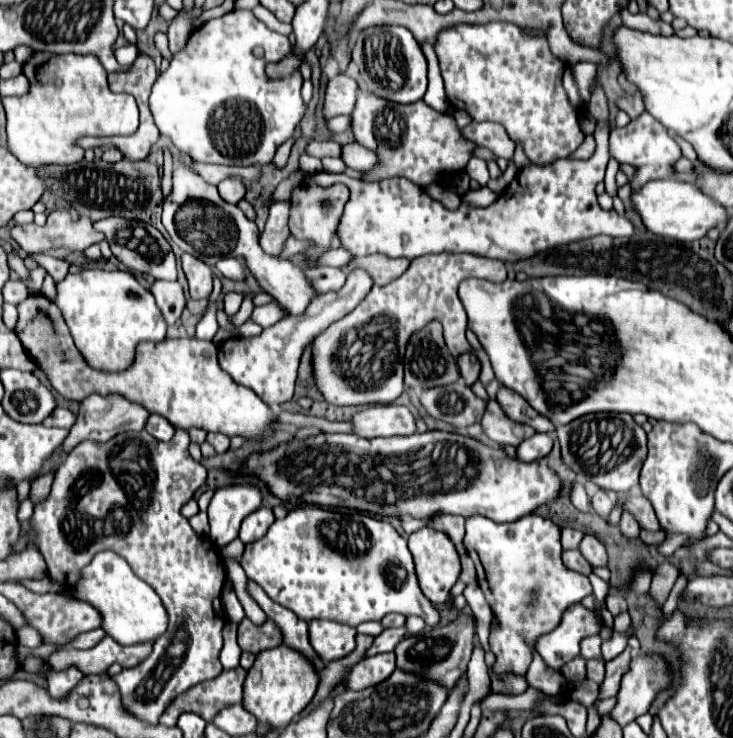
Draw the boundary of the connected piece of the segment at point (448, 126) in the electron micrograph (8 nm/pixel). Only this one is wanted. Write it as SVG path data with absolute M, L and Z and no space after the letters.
M366 90L358 92L358 102L352 112L352 128L356 142L380 156L380 164L368 172L366 180L402 176L418 186L426 186L438 178L452 178L456 176L454 172L464 170L474 148L474 144L458 132L454 118L432 110L424 100L402 106L382 100Z

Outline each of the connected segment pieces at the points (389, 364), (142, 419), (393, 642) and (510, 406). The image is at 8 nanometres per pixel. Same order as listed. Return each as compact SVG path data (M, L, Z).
M428 254L412 260L410 268L396 280L386 286L372 286L368 296L344 318L328 326L314 340L314 374L316 386L324 394L330 404L336 406L360 406L360 404L390 404L404 390L404 374L402 360L408 338L418 328L426 326L430 320L440 320L444 326L446 346L458 356L470 352L470 344L466 340L466 310L458 298L458 286L464 278L484 278L490 282L506 280L506 266L502 260L492 260L474 254Z
M90 394L88 398L80 400L80 412L78 412L76 424L70 428L70 434L62 446L66 448L66 452L70 452L76 444L80 444L84 440L106 442L120 432L142 430L146 426L146 420L148 420L148 410L144 406L140 406L138 402L130 402L128 398L124 398L120 394L108 394L108 396Z
M406 626L400 628L386 628L380 636L374 638L372 648L366 652L366 656L374 656L378 652L394 652L394 648L398 646L398 642L406 636Z
M500 388L498 390L498 396L496 396L498 404L504 408L504 412L508 414L508 418L512 418L514 422L520 422L520 424L528 424L532 426L534 430L540 430L540 432L550 432L554 430L552 422L544 416L540 416L536 410L532 410L532 406L520 396L516 394L514 390L508 390L508 388Z

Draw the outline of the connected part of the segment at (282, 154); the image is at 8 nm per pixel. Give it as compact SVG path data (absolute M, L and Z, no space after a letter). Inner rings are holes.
M290 138L288 142L284 142L278 150L276 150L276 156L274 156L274 164L278 166L278 168L282 168L284 164L286 164L286 160L288 160L288 154L290 154L290 148L294 146L294 142L296 142L296 138Z

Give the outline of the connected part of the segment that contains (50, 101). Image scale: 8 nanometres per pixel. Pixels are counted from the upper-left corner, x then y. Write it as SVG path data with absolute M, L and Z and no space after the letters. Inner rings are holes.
M36 52L24 64L24 74L30 80L30 92L20 98L2 98L2 104L8 118L8 150L28 164L72 164L84 156L76 146L80 136L132 134L138 128L136 100L130 94L110 92L108 74L90 54Z

